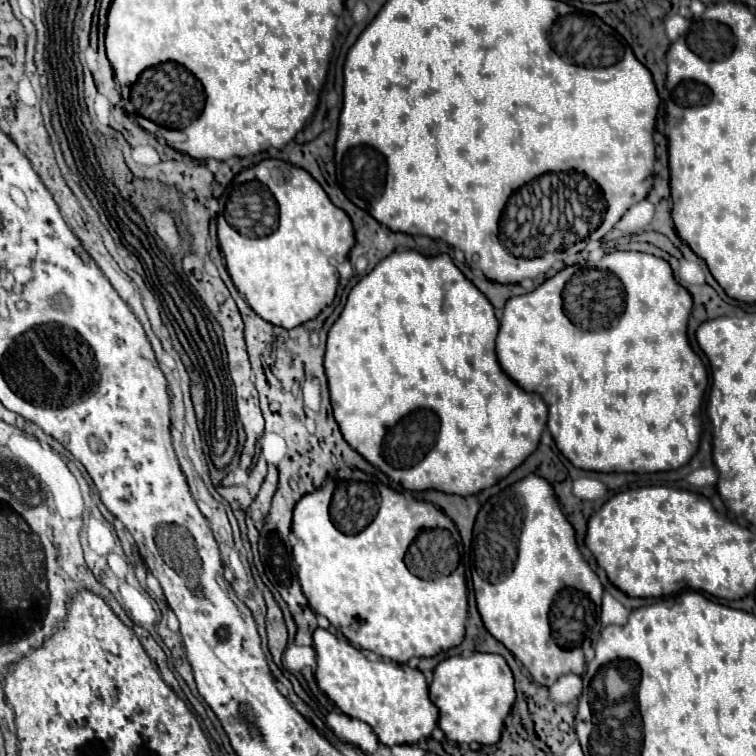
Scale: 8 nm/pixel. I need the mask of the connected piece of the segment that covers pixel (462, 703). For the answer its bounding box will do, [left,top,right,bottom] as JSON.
[430,652,516,744]

